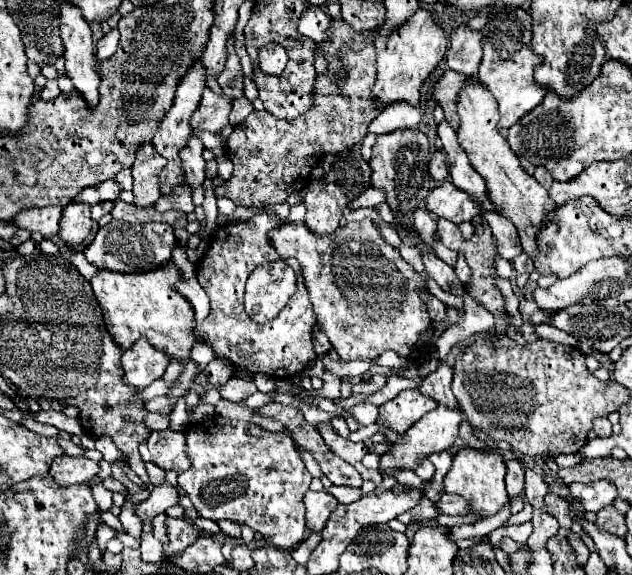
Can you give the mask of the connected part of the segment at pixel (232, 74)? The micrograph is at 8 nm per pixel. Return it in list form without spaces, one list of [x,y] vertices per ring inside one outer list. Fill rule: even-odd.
[[[231,37],[229,43],[227,43],[227,53],[229,53],[229,57],[227,57],[225,69],[223,69],[223,73],[219,75],[217,83],[219,83],[219,87],[223,89],[225,95],[237,99],[237,97],[243,97],[243,87],[245,87],[245,85],[243,85],[241,63],[239,63],[239,57],[237,57],[237,53],[235,53],[235,49],[233,49],[233,37]]]

